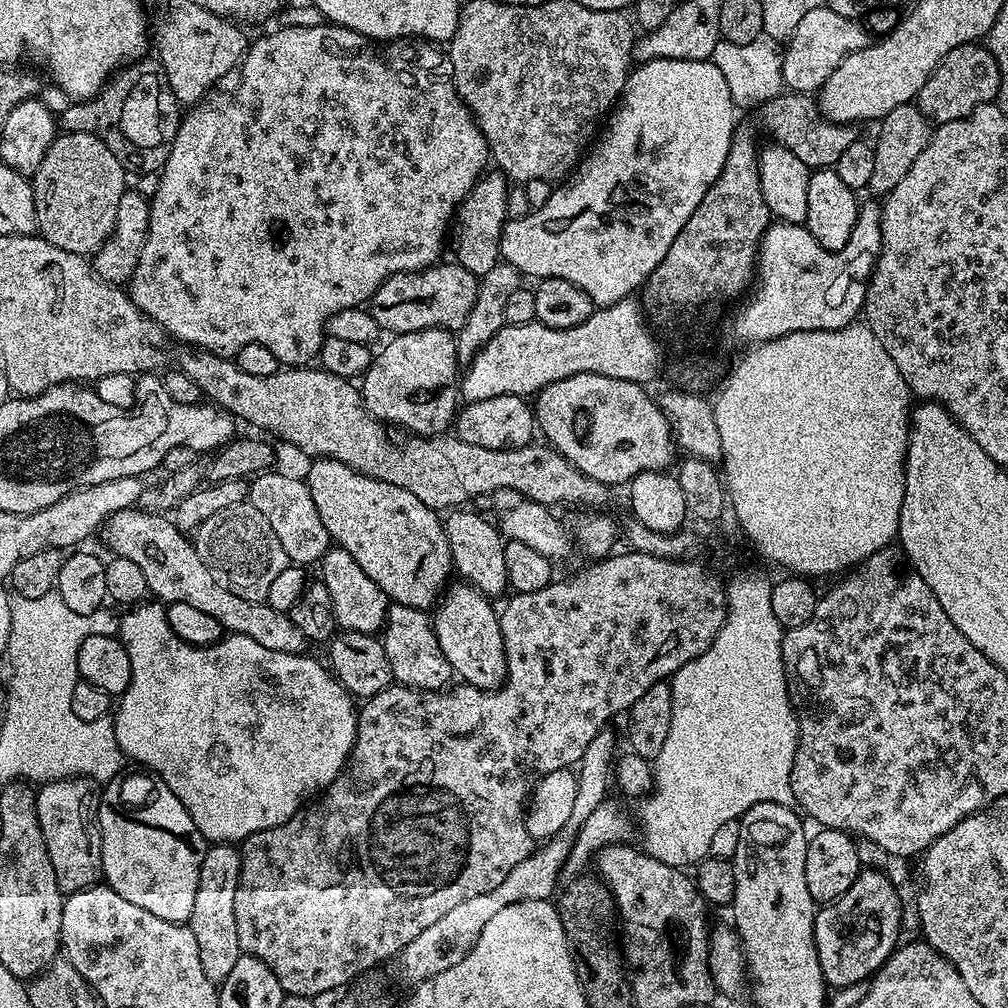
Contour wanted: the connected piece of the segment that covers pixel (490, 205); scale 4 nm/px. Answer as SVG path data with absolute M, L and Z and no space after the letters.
M499 170L485 171L484 175L477 180L466 198L456 209L454 223L450 228L450 248L456 251L455 263L461 264L470 274L477 278L482 277L490 270L494 270L496 264L501 263L500 239L502 230L508 223L508 190L510 181Z

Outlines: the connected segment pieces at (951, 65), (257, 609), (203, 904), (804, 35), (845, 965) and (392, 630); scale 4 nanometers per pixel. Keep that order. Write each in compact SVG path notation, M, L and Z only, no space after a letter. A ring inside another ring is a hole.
M983 43L963 44L932 71L930 78L926 78L926 86L916 96L914 101L921 114L933 125L939 126L968 116L980 104L993 103L1000 95L1000 67L990 50Z
M133 506L114 514L104 521L104 544L112 556L130 558L142 570L146 578L149 593L165 605L185 604L212 620L217 620L229 633L246 638L274 650L278 654L301 654L308 641L290 622L287 612L274 610L267 602L238 598L219 576L202 562L195 543L176 527L167 515L159 512L145 512L139 506Z
M212 844L204 853L204 861L198 874L198 894L194 894L194 910L187 925L192 929L194 938L198 938L198 955L202 958L202 971L206 978L219 986L223 984L226 974L234 970L234 962L240 957L238 926L234 923L234 894L240 885L240 850L236 844Z
M827 6L810 10L802 22L794 30L794 34L783 45L784 61L782 62L782 78L785 89L805 94L819 93L820 88L838 70L838 66L850 54L868 47L870 33L858 20L842 18L842 14L834 14Z
M864 868L846 894L817 911L816 949L825 985L832 987L833 984L836 988L863 985L896 951L901 939L900 896L892 880L889 873Z
M389 603L382 629L382 643L392 679L397 685L423 692L438 692L453 683L452 667L446 654L442 654L442 646L438 646L433 617L425 609Z

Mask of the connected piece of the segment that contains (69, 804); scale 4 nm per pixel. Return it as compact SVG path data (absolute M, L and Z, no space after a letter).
M71 776L65 780L51 780L48 784L39 785L36 792L36 813L50 862L54 866L54 878L58 878L61 892L71 894L93 887L102 876L97 781L88 780L84 776Z

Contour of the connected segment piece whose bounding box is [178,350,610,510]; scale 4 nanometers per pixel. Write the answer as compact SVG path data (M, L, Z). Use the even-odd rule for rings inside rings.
M184 350L178 368L186 374L186 378L192 379L198 385L201 397L219 411L228 413L237 421L245 420L246 423L269 432L269 434L264 433L269 437L277 436L278 439L293 444L298 451L305 452L308 458L337 460L370 478L378 478L382 482L402 486L402 490L410 490L410 494L414 494L414 498L418 498L428 508L456 510L467 505L464 504L467 500L476 502L482 494L492 494L494 490L503 488L518 490L518 494L522 494L524 499L539 504L549 506L573 504L576 508L584 508L580 510L603 509L603 504L608 500L609 485L589 476L583 476L561 452L540 442L527 444L525 448L490 450L486 446L474 446L455 434L443 436L400 434L395 440L388 433L391 432L389 425L370 415L364 405L361 389L353 381L338 378L319 366L288 366L274 374L266 374L266 378L258 378L255 374L246 374L246 370L236 365L235 359L215 356L212 352L203 350Z

